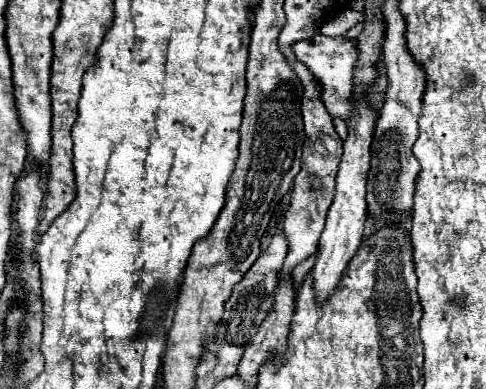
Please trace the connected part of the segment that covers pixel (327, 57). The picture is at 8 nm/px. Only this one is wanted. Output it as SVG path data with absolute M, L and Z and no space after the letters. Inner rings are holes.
M315 35L309 41L299 41L293 45L293 51L299 61L303 61L313 75L321 81L323 85L323 103L327 111L335 117L343 117L345 121L349 119L353 105L351 105L351 95L353 95L353 65L357 61L357 47L355 41L347 41L343 37L325 37L325 35Z

